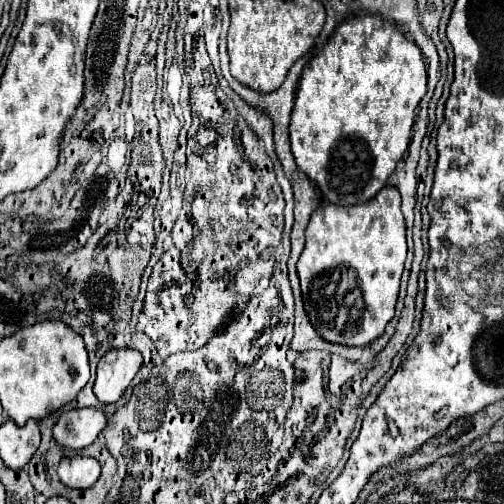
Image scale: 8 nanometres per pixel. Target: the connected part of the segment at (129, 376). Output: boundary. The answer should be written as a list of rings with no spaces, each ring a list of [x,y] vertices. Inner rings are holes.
[[[131,348],[109,350],[97,364],[97,380],[93,386],[95,396],[103,404],[113,404],[121,398],[129,382],[135,378],[143,364],[143,356]]]

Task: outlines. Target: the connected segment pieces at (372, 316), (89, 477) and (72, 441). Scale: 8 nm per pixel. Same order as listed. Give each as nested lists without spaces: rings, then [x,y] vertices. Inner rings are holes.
[[[385,186],[383,190],[379,190],[379,194],[373,200],[359,206],[349,206],[349,208],[323,202],[311,214],[305,236],[307,236],[307,242],[297,260],[297,274],[301,282],[305,312],[313,328],[327,342],[335,342],[343,346],[371,344],[385,332],[387,322],[395,314],[395,302],[397,302],[403,262],[407,254],[405,218],[401,212],[399,190],[393,186]]]
[[[73,456],[73,458],[63,458],[59,462],[57,474],[65,486],[85,490],[97,482],[97,478],[101,474],[101,466],[95,458]]]
[[[75,408],[63,412],[53,428],[55,440],[71,450],[85,448],[97,440],[105,428],[105,414],[97,408]]]

